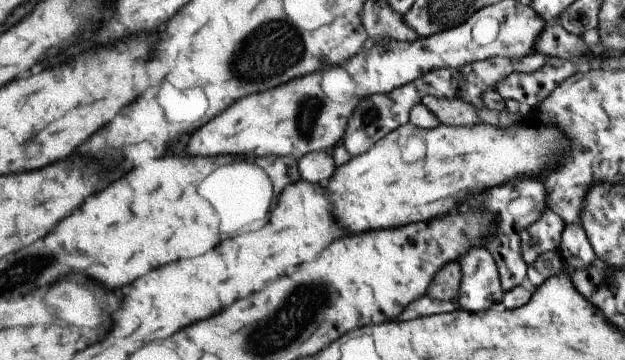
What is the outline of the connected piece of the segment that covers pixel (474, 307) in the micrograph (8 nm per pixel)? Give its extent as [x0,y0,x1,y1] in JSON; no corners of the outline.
[456,247,504,311]

